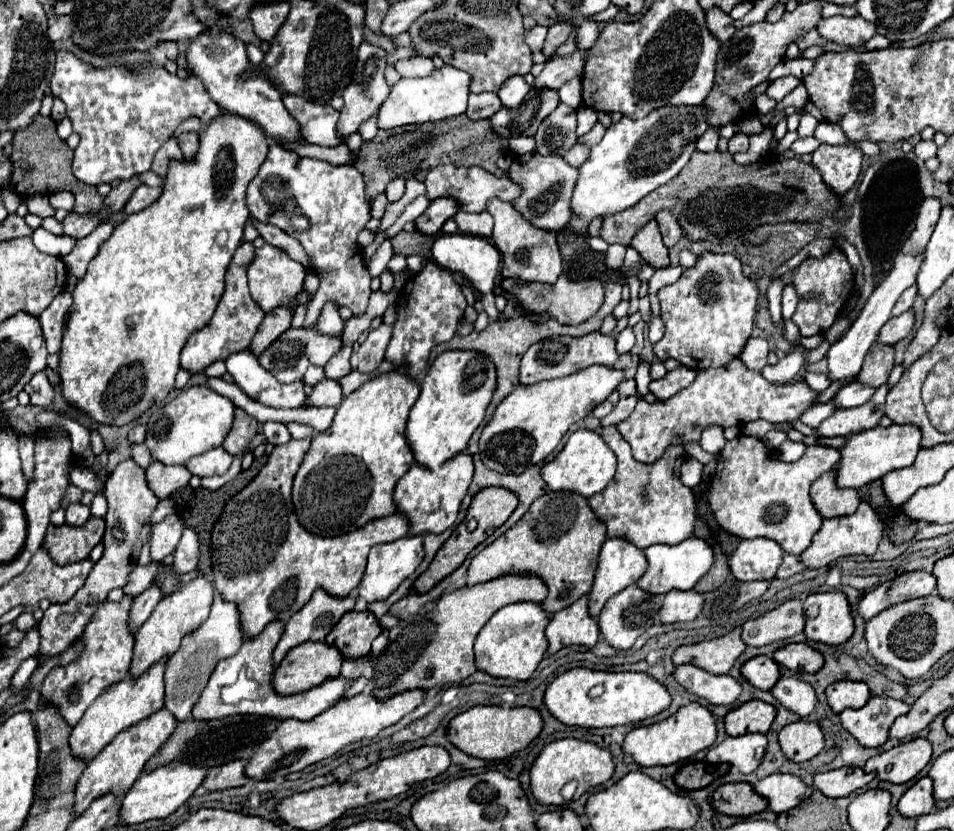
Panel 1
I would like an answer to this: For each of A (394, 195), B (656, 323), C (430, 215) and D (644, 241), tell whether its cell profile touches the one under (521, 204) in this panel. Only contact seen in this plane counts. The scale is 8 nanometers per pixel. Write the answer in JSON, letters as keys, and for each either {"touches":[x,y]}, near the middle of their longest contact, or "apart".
{"A":"apart","B":"apart","C":"apart","D":"apart"}

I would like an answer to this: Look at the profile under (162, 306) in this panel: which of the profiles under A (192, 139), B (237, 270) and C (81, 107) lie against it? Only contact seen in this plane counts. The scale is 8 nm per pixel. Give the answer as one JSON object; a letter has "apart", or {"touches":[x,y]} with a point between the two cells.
{"A":{"touches":[197,150]},"B":{"touches":[215,308]},"C":{"touches":[210,123]}}

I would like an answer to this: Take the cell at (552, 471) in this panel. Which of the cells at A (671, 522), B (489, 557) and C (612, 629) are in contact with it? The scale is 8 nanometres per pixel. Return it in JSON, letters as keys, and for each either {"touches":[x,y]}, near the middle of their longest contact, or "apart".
{"A":{"touches":[615,468]},"B":{"touches":[569,491]},"C":"apart"}

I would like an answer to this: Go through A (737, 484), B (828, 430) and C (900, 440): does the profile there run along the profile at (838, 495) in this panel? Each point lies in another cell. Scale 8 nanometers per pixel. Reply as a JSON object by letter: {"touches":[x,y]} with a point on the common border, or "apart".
{"A":{"touches":[810,495]},"B":"apart","C":{"touches":[839,486]}}

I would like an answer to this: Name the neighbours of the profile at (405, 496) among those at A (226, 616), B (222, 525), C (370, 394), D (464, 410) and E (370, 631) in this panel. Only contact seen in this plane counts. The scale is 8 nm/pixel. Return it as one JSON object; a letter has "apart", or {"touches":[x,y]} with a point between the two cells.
{"A":"apart","B":{"touches":[405,519]},"C":{"touches":[395,486]},"D":{"touches":[441,464]},"E":"apart"}

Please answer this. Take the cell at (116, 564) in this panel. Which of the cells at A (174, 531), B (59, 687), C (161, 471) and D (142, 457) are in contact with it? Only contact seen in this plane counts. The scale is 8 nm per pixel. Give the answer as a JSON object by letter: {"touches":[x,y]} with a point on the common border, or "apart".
{"A":{"touches":[149,532]},"B":{"touches":[90,619]},"C":{"touches":[149,486]},"D":{"touches":[138,463]}}

